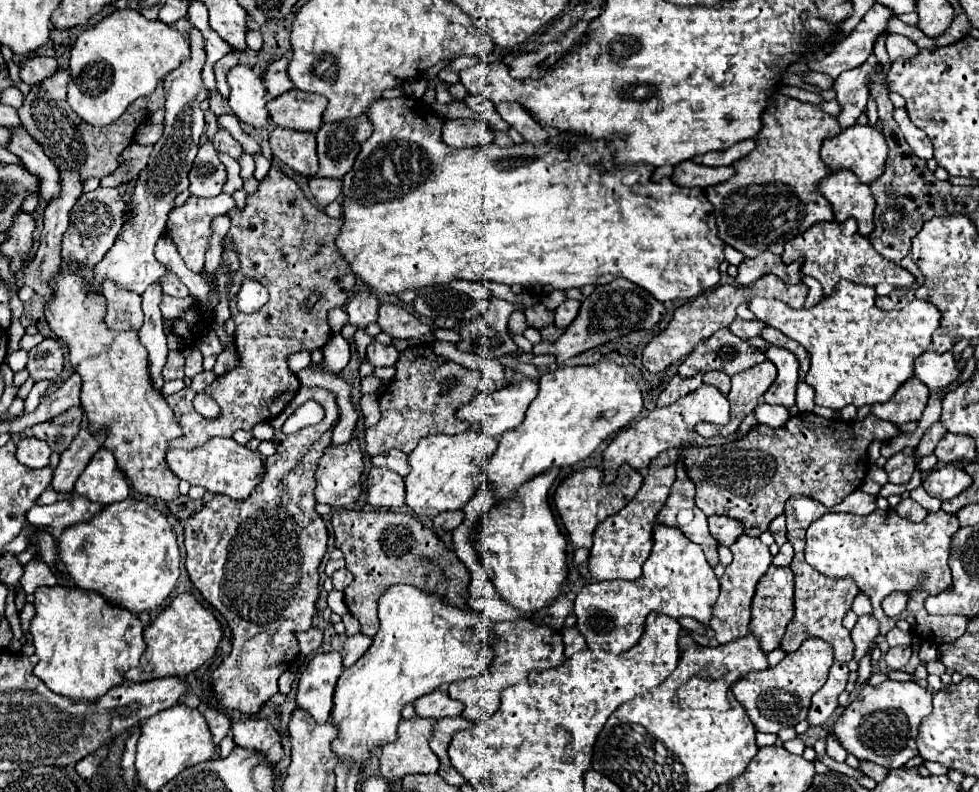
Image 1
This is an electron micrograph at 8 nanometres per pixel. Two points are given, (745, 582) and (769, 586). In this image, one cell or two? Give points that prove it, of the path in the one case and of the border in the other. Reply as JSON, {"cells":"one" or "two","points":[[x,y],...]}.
{"cells":"two","points":[[750,633],[749,624],[752,618],[752,603],[756,587],[760,579],[765,575],[765,572],[772,565]]}

